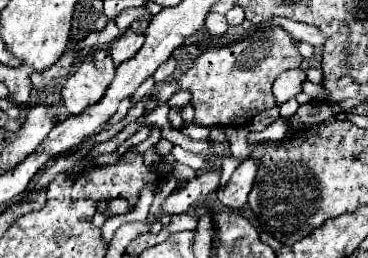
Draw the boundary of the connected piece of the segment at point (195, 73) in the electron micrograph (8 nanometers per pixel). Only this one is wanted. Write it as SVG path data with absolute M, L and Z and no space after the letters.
M261 25L253 35L235 41L233 45L213 47L203 51L191 69L187 69L179 83L189 89L195 105L197 125L249 125L257 113L275 107L275 97L271 93L273 81L287 69L295 69L303 63L295 39L277 25Z

